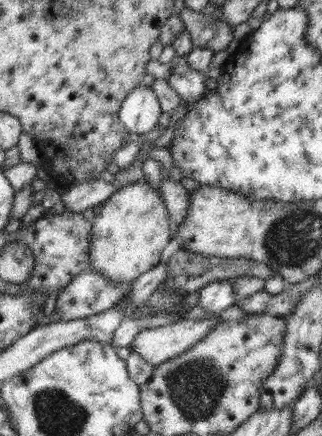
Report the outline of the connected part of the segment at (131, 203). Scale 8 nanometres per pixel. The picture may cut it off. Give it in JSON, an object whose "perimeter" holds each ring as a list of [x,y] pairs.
{"perimeter":[[[146,181],[123,185],[114,191],[110,198],[97,209],[91,230],[89,259],[91,268],[115,283],[127,283],[136,280],[144,272],[156,266],[165,256],[165,248],[172,239],[162,195]]]}

